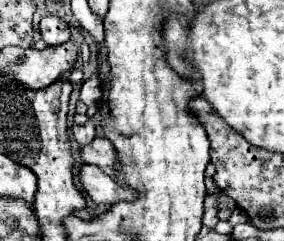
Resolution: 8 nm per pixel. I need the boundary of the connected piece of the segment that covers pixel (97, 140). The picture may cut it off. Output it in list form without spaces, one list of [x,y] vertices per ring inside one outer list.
[[[94,137],[92,143],[88,143],[84,147],[80,145],[80,153],[82,153],[82,163],[96,165],[96,167],[104,169],[108,175],[114,175],[112,165],[116,159],[116,151],[106,137]]]

